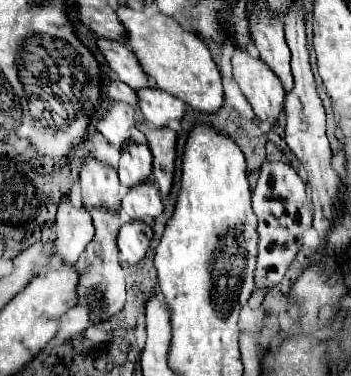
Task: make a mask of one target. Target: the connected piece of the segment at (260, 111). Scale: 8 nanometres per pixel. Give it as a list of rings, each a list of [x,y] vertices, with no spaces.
[[[235,49],[231,61],[233,77],[247,101],[251,103],[255,117],[259,121],[269,121],[271,127],[275,127],[285,103],[285,91],[277,75],[271,75],[267,65],[257,59],[253,51]]]

